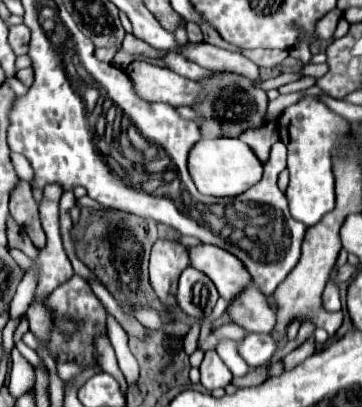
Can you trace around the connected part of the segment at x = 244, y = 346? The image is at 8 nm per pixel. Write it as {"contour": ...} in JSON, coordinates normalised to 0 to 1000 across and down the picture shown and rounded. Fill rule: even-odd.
{"contour":[[[688,821],[660,845],[660,870],[693,904],[738,899],[771,855],[771,835],[749,821]]]}

